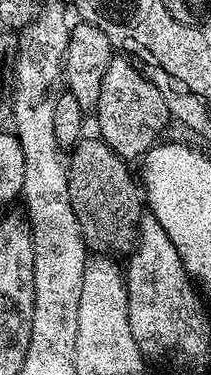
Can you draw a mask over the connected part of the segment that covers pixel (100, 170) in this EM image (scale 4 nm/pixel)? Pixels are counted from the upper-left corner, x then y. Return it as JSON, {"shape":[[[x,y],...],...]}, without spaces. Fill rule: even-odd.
{"shape":[[[83,137],[76,142],[71,159],[67,161],[67,195],[71,195],[71,211],[75,211],[75,219],[79,219],[81,234],[86,246],[91,247],[97,255],[128,255],[133,252],[137,239],[137,228],[141,226],[143,216],[143,193],[139,188],[138,178],[128,165],[128,162],[115,155],[105,141],[99,137]]]}

